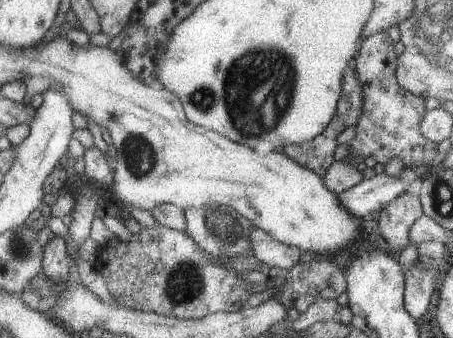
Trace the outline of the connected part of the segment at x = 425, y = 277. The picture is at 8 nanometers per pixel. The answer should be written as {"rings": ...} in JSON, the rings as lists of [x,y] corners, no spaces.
{"rings":[[[437,262],[430,269],[424,270],[414,263],[406,271],[405,309],[416,320],[420,318],[430,302],[430,294],[434,291]]]}

